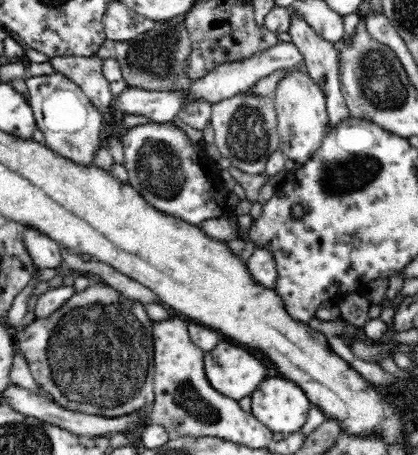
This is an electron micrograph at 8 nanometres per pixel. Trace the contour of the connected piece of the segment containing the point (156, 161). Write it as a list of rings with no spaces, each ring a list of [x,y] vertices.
[[[151,122],[128,128],[121,137],[123,143],[123,166],[128,172],[130,184],[152,207],[159,212],[176,216],[192,225],[214,217],[236,216],[249,213],[252,202],[244,197],[234,209],[225,204],[225,196],[218,193],[212,183],[215,166],[206,153],[194,151],[192,141],[183,130],[170,122]]]

